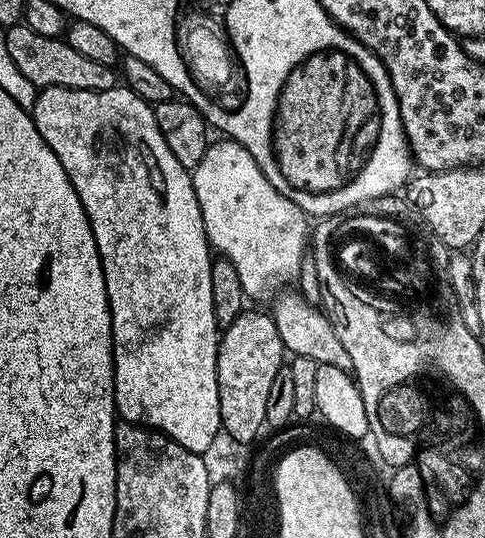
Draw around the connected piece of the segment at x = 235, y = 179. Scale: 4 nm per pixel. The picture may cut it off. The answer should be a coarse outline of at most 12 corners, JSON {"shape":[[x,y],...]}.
{"shape":[[225,137],[192,168],[246,296],[297,280],[308,217]]}

